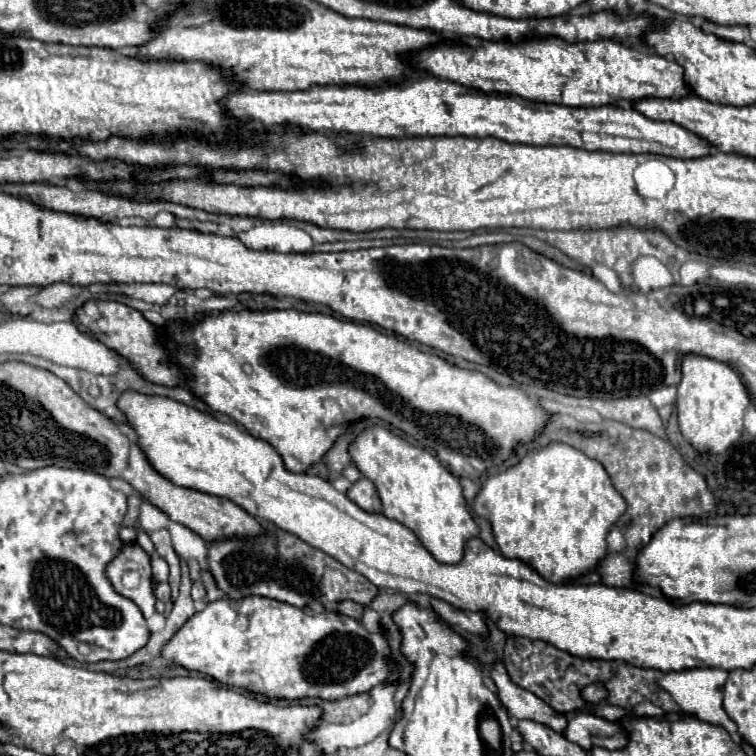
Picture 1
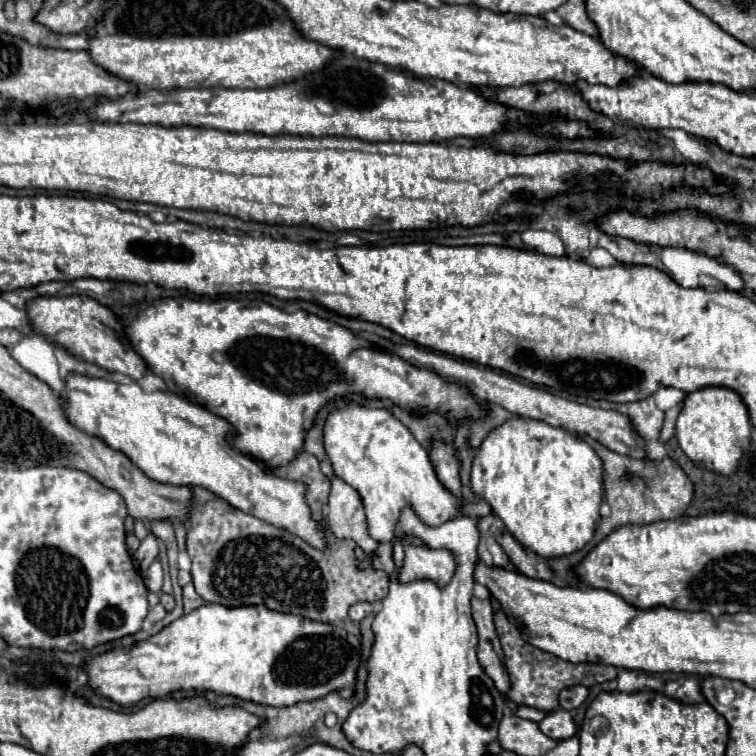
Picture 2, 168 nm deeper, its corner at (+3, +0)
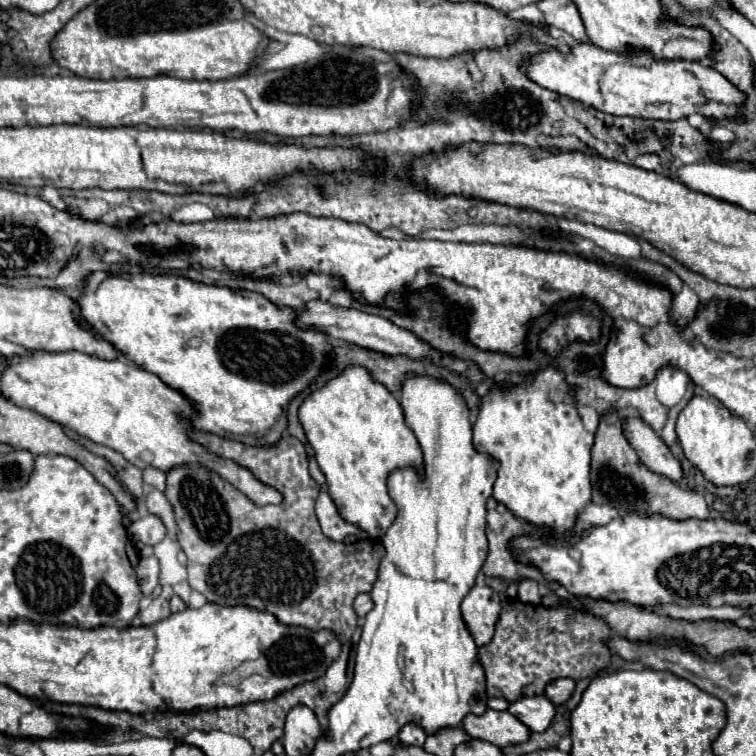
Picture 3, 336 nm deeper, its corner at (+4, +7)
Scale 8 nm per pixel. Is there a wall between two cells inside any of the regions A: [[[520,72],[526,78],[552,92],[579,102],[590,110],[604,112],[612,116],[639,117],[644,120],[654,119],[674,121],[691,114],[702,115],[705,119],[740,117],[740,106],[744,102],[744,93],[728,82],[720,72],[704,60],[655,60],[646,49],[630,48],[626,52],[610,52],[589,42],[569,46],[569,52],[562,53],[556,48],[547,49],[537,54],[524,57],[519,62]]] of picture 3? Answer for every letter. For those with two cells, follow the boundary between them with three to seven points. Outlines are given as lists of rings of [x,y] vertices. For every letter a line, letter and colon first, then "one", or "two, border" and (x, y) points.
A: one

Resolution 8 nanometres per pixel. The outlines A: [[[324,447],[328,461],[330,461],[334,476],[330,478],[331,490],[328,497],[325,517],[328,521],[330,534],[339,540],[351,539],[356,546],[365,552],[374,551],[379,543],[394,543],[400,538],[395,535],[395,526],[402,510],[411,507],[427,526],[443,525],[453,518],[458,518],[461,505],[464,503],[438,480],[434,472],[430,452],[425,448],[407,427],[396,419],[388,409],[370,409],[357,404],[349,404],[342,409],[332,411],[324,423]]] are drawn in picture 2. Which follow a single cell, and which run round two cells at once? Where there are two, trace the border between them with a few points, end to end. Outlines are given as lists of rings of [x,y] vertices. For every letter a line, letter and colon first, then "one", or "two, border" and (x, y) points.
A: two, border (334, 475), (350, 484), (357, 491), (364, 506), (368, 533), (378, 543)

